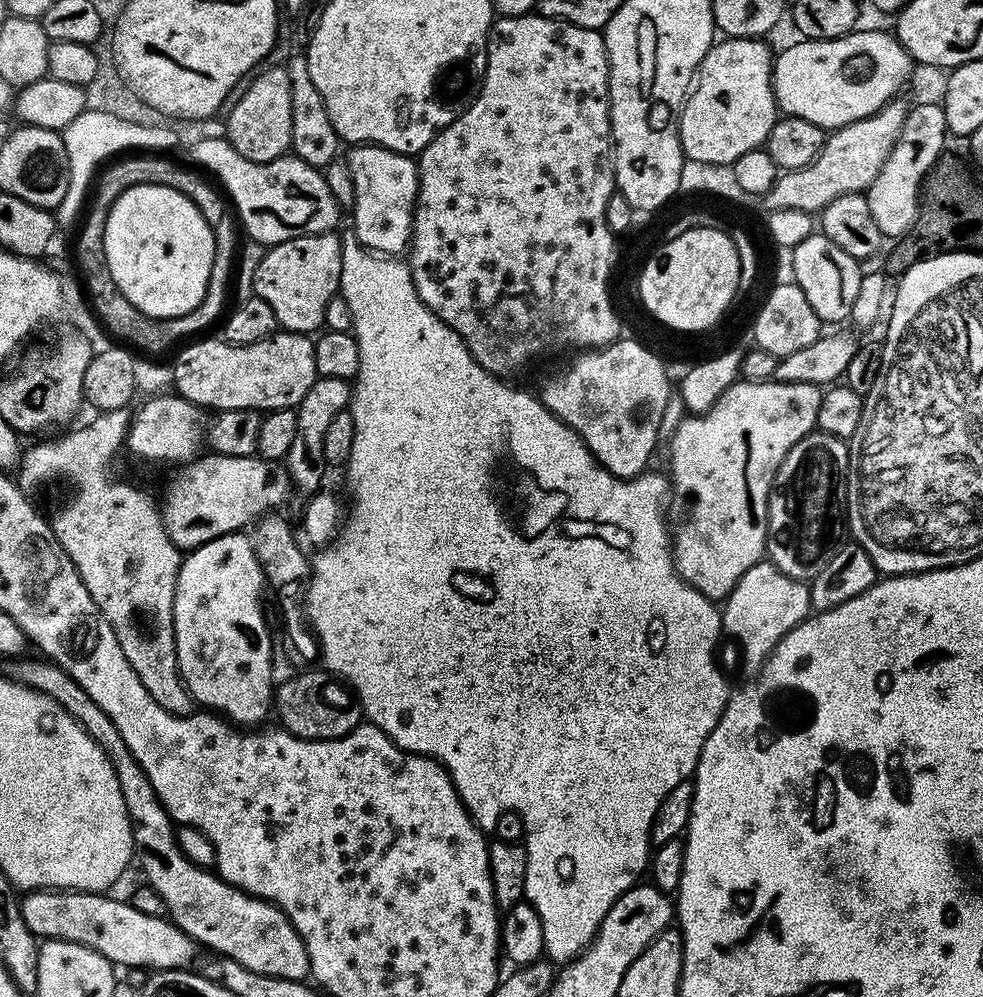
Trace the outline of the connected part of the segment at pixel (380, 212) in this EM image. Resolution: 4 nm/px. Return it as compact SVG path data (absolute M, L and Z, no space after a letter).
M375 144L356 146L351 151L346 159L354 178L356 205L350 209L350 216L356 223L354 231L361 238L372 236L372 251L399 257L409 251L412 243L412 215L416 212L416 192L420 189L417 161L400 152L378 148Z

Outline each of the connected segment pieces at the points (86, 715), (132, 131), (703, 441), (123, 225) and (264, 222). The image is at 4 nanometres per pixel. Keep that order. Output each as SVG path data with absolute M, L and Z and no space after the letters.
M8 658L3 661L4 672L11 683L23 686L33 693L48 696L61 704L72 717L98 742L102 754L108 756L110 766L114 766L114 774L118 774L118 786L122 789L122 802L126 802L126 814L130 818L132 831L132 847L134 860L144 871L143 879L154 890L158 890L158 898L162 898L164 911L173 924L195 940L197 945L213 948L213 953L229 956L234 962L242 962L250 970L258 970L258 974L270 974L278 978L304 980L309 975L306 946L294 930L294 926L270 900L260 900L257 896L249 896L241 888L236 888L221 880L215 871L194 866L187 860L176 841L176 828L162 806L158 794L154 794L154 786L150 786L150 778L146 778L146 770L138 766L138 758L130 754L130 746L126 746L122 734L118 734L118 726L110 722L110 714L59 668L55 662L47 658L28 660L29 658Z
M91 110L78 114L78 118L74 118L74 122L70 122L70 126L62 129L70 164L70 186L66 190L66 198L62 198L62 202L55 209L54 215L57 221L64 225L70 223L76 215L78 215L77 217L81 215L86 204L86 197L93 187L94 177L101 165L129 150L164 150L160 148L174 147L176 144L174 128L172 126L166 128L138 126L134 122L125 122L122 118L114 118L114 114L102 114Z
M741 379L732 384L710 406L708 412L685 415L685 420L676 428L672 441L668 444L668 468L670 473L670 488L675 495L670 500L670 539L672 542L672 560L676 564L676 573L690 586L694 586L708 600L713 602L723 601L734 590L734 586L750 570L750 566L761 563L765 559L768 546L768 499L772 493L772 479L780 469L780 464L786 458L786 454L798 441L807 436L816 428L816 415L822 392L815 384L782 384L779 380L767 380L766 382L746 382Z
M139 184L121 194L108 212L106 262L118 290L142 314L174 318L193 312L202 302L214 266L216 237L190 198L166 186Z
M200 138L197 141L192 148L191 163L201 164L196 165L201 169L209 168L224 183L223 191L230 200L232 195L236 212L251 239L271 246L299 236L317 236L337 227L335 224L340 220L342 209L334 194L330 194L330 186L326 186L321 169L311 168L295 158L271 160L269 164L250 162L242 158L227 139Z

